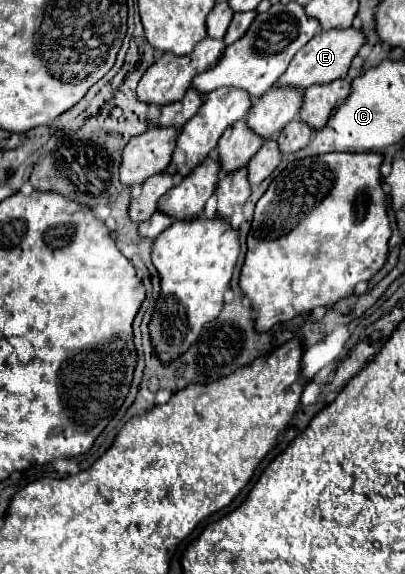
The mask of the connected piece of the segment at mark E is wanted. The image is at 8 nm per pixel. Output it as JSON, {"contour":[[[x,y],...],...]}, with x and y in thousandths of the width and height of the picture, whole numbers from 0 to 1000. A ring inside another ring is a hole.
{"contour":[[[854,49],[854,52],[795,52],[780,59],[736,94],[721,101],[711,122],[681,143],[681,150],[726,150],[726,153],[760,153],[770,146],[805,146],[830,136],[849,136],[869,101],[899,80],[904,59],[889,49]]]}

